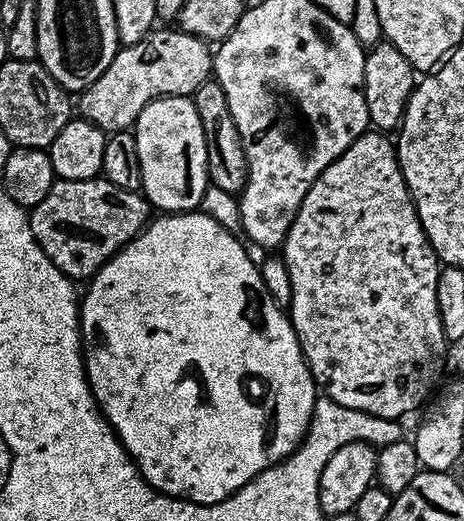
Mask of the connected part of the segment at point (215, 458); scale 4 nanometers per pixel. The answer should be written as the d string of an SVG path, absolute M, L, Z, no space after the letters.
M199 211L193 212L169 212L167 215L157 216L158 219L149 220L147 226L140 230L135 238L124 248L110 258L110 260L102 266L102 268L91 277L87 282L88 290L83 290L80 306L80 344L84 355L84 374L88 376L88 385L92 389L92 394L103 413L105 421L112 426L120 442L124 444L124 450L132 457L132 462L139 467L142 476L148 480L153 487L160 493L164 493L167 497L178 497L182 501L193 501L199 505L213 505L219 501L224 501L242 488L246 483L250 483L259 473L266 471L272 465L278 464L289 457L303 441L304 436L308 433L308 424L312 418L312 412L316 406L316 398L318 396L318 386L316 380L312 378L312 372L308 369L308 364L304 358L304 352L300 349L300 344L296 338L296 332L292 326L289 314L285 312L281 306L274 303L274 299L270 299L270 295L266 291L266 287L262 283L262 275L260 274L257 262L252 262L250 254L244 250L245 242L231 229L223 229L218 223L214 223L214 219L210 219Z

